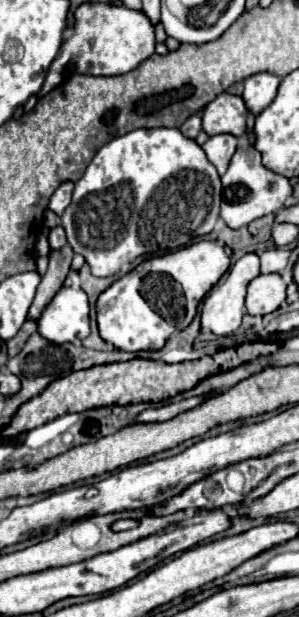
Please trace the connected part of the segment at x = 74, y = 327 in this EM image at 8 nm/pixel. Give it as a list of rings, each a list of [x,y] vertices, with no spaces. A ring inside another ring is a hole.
[[[62,286],[36,320],[38,332],[42,338],[56,344],[84,340],[90,334],[88,312],[86,292],[80,288]]]

